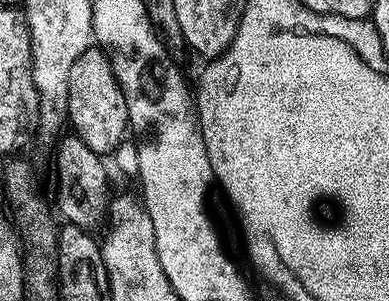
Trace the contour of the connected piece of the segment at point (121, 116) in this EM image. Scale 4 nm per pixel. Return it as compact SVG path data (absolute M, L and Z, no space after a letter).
M99 46L88 48L74 66L70 66L70 86L68 87L68 124L71 131L90 150L101 154L115 153L116 147L125 143L124 131L129 131L126 98L114 78L114 70L108 61L108 53Z

